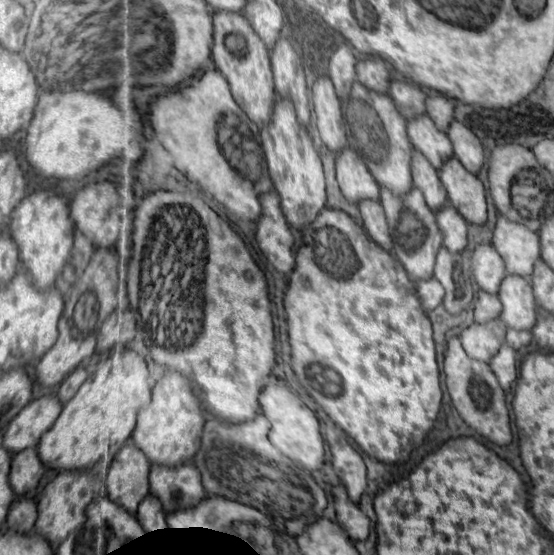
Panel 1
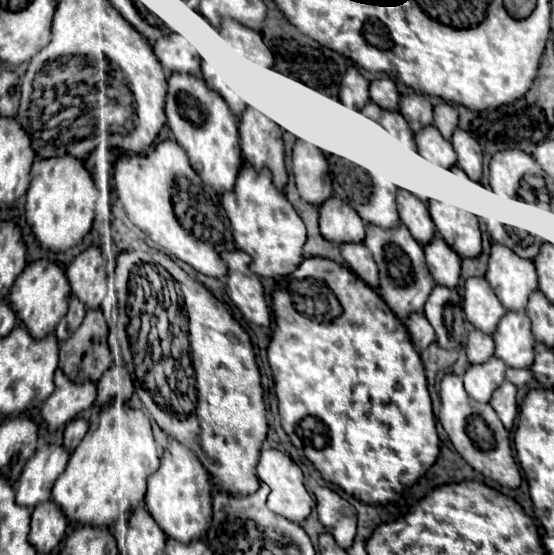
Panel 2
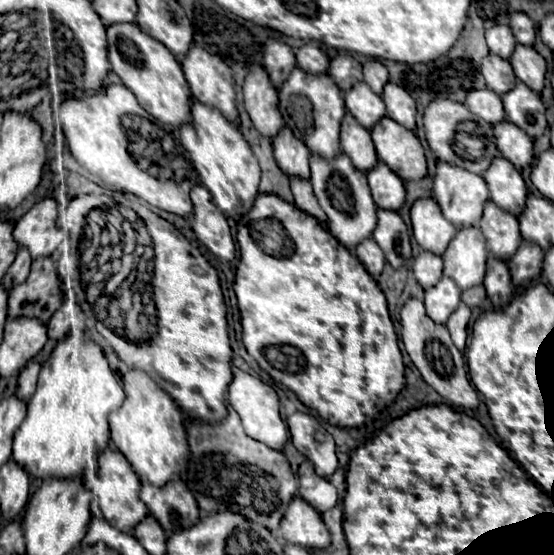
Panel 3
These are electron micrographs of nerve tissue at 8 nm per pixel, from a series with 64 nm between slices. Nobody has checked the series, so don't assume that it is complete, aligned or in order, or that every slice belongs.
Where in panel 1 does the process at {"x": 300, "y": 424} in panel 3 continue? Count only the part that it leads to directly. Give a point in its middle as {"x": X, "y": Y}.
{"x": 350, "y": 466}

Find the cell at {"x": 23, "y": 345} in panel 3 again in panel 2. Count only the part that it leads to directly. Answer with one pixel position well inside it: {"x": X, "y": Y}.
{"x": 69, "y": 398}

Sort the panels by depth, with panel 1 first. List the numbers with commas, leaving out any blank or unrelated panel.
1, 2, 3

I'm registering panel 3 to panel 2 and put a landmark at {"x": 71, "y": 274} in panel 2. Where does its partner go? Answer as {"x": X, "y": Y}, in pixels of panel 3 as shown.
{"x": 22, "y": 233}

